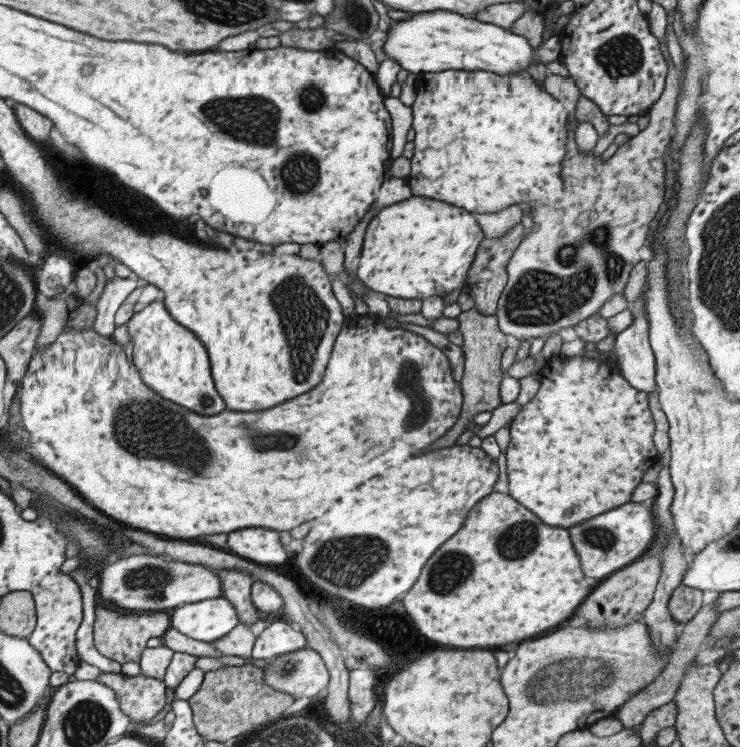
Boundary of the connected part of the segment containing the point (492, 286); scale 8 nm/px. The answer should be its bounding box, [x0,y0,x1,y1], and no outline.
[464,223,526,316]

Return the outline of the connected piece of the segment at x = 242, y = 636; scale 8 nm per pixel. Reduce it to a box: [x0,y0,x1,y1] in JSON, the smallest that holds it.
[211,622,256,658]

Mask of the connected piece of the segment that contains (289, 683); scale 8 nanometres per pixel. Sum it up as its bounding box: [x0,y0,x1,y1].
[263,647,329,699]

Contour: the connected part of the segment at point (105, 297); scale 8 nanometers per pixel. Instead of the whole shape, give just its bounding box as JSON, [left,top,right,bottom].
[93,275,141,337]

